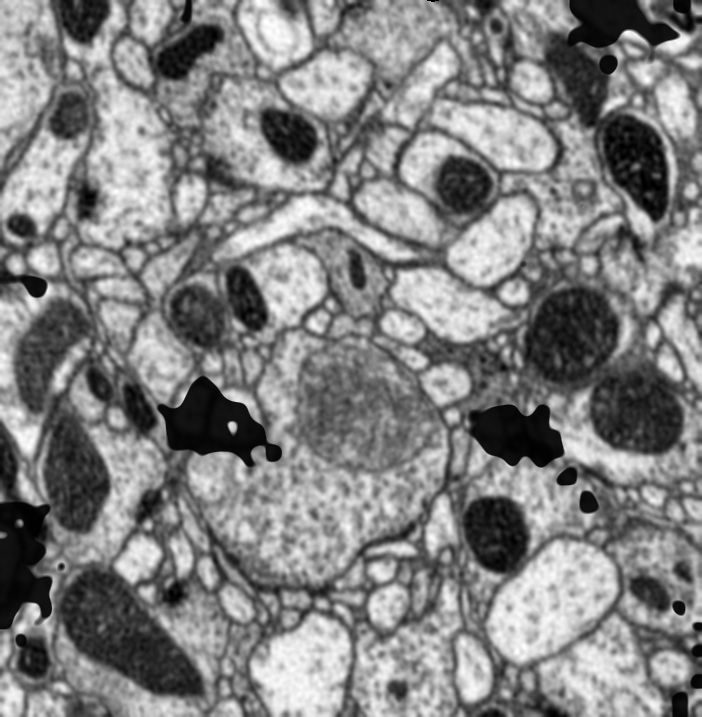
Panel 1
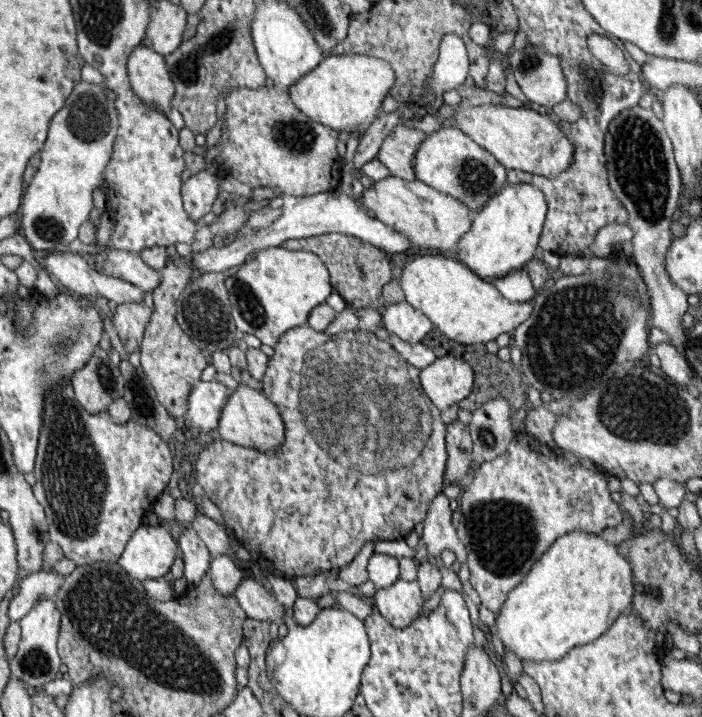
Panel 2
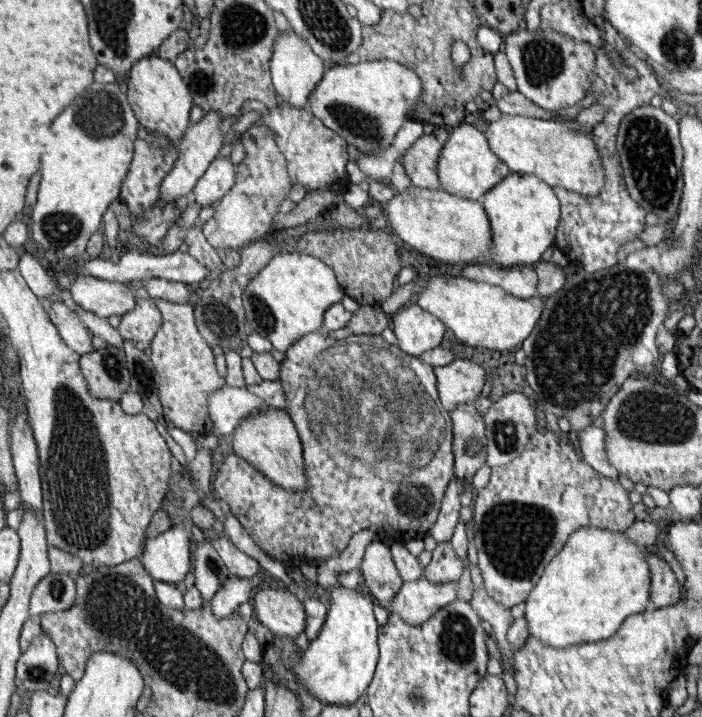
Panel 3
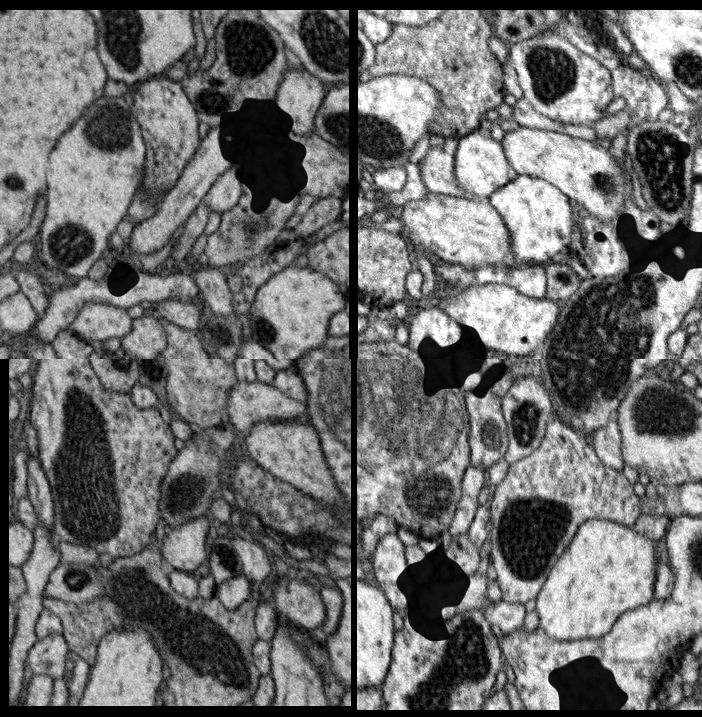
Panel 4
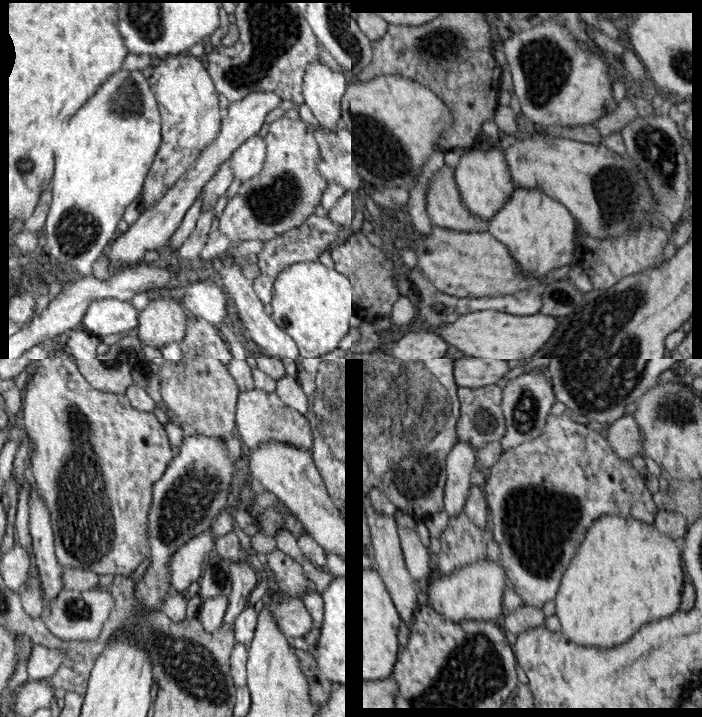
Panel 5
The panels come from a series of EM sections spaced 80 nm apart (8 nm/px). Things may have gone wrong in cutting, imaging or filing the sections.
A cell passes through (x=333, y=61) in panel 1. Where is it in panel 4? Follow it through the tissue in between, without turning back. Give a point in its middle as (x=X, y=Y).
(x=382, y=119)

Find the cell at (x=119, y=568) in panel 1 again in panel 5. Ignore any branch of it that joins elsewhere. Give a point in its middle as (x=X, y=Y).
(x=187, y=564)

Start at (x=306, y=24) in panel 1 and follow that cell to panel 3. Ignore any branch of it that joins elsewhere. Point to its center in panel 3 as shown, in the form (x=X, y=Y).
(x=296, y=72)

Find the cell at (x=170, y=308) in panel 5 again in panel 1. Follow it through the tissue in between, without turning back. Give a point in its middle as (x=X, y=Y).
(x=119, y=317)

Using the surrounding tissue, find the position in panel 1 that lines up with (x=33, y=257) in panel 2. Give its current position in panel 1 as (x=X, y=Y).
(x=12, y=255)

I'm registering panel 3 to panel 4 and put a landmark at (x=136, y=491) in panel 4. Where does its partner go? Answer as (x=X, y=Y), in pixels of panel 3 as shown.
(x=131, y=499)

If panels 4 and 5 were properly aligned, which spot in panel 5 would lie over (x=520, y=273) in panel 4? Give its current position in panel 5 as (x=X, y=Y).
(x=512, y=296)

